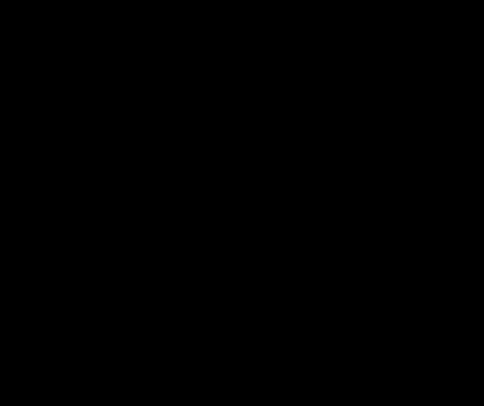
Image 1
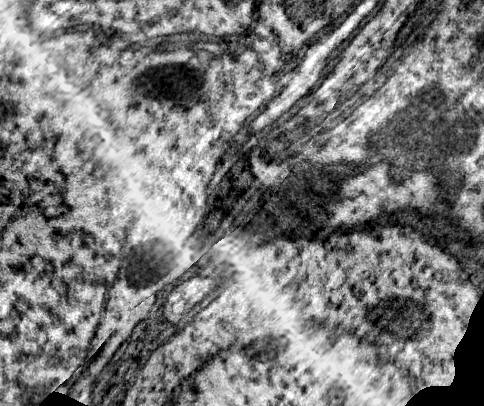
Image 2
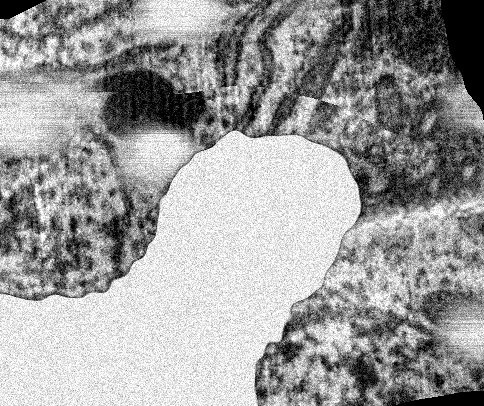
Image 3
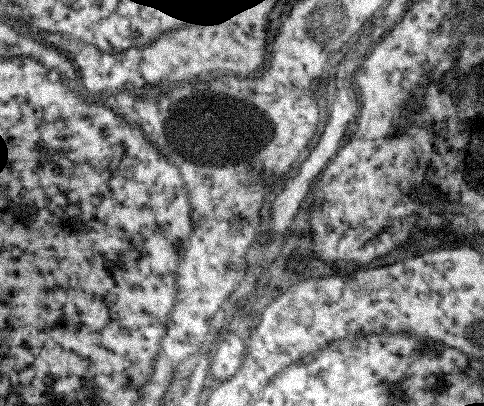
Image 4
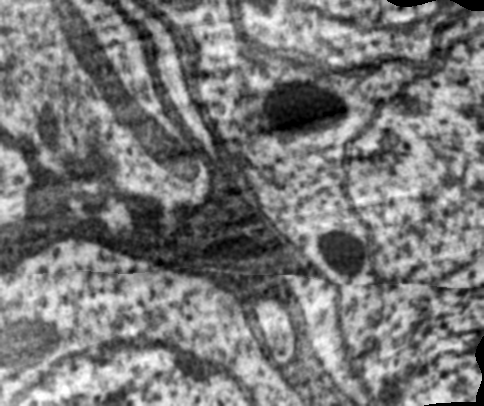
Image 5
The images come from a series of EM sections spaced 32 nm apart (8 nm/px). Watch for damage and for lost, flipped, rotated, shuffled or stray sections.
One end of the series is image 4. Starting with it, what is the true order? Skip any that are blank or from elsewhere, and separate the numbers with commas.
4, 3, 5, 2

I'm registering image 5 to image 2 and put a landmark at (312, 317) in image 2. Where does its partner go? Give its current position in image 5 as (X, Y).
(131, 339)

